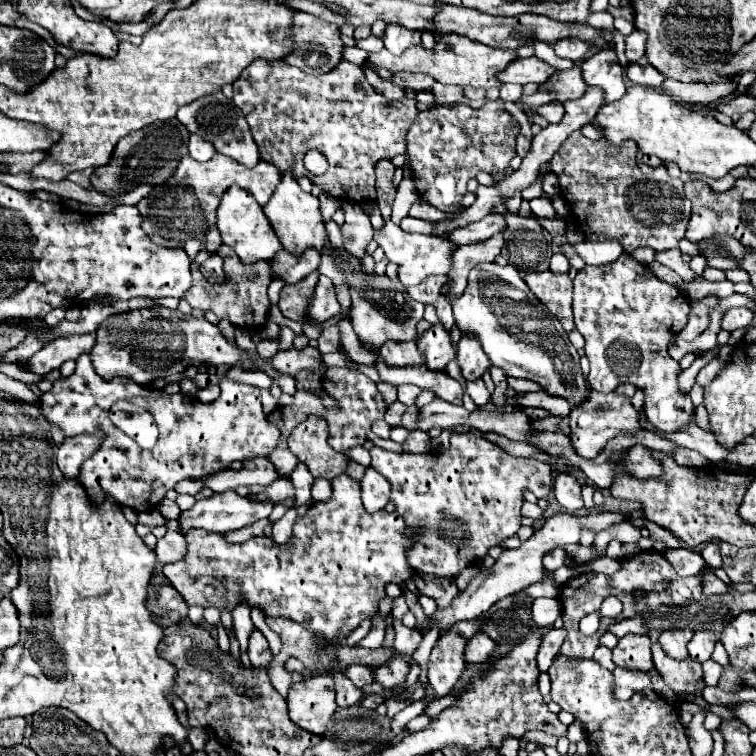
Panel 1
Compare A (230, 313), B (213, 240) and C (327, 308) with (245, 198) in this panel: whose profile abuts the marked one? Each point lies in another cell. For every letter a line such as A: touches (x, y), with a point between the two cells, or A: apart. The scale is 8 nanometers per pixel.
A: touches (251, 262)
B: touches (220, 234)
C: apart

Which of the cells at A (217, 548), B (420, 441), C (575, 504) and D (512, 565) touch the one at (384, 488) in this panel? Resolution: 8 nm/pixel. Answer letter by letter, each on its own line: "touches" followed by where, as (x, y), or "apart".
A: touches (363, 502)
B: apart
C: apart
D: apart

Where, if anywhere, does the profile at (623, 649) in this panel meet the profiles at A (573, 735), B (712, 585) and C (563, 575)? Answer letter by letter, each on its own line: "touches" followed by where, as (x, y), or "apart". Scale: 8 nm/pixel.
A: apart
B: apart
C: apart

